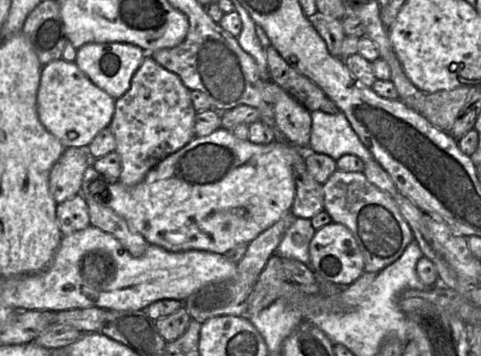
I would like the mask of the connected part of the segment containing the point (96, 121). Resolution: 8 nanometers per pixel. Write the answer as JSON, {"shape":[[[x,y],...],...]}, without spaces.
{"shape":[[[61,58],[42,67],[37,93],[38,117],[65,148],[88,148],[94,137],[110,125],[114,110],[115,99],[93,84],[75,62]]]}

